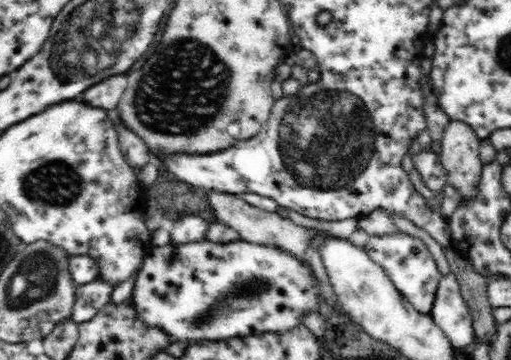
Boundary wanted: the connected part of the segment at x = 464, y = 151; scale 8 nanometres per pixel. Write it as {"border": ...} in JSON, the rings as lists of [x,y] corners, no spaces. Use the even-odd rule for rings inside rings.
{"border":[[[449,120],[449,124],[445,126],[445,132],[441,140],[436,145],[440,148],[438,154],[442,167],[448,172],[448,183],[459,192],[461,201],[469,201],[475,199],[477,195],[478,185],[481,181],[481,170],[483,161],[479,157],[480,138],[475,134],[468,124],[460,120]]]}

